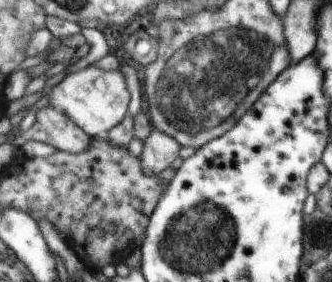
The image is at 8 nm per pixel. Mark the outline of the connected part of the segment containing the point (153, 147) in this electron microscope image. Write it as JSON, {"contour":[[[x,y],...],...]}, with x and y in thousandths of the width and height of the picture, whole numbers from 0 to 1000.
{"contour":[[[467,454],[434,489],[428,535],[416,553],[434,621],[473,621],[533,560],[545,521],[500,475]]]}

